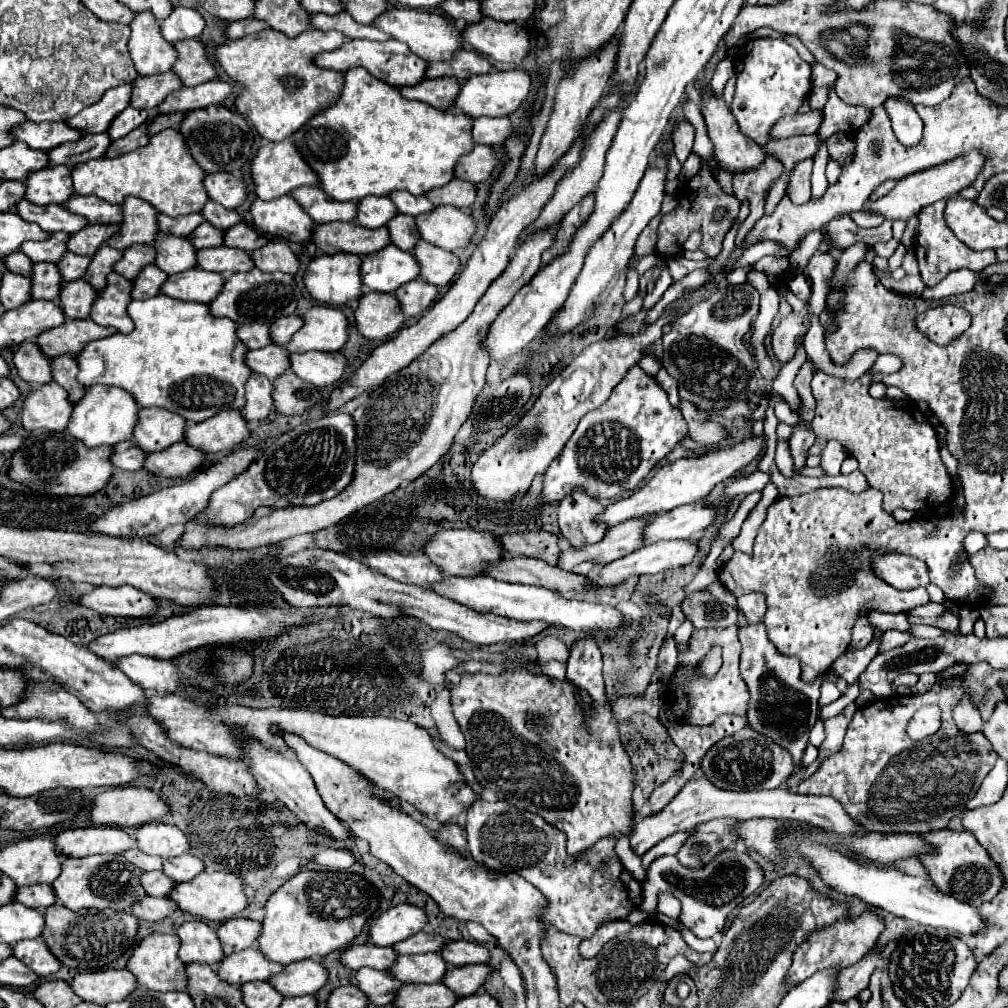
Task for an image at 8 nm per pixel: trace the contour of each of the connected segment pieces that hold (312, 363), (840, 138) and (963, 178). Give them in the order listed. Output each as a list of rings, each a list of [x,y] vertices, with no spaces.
[[[340,352],[290,354],[290,370],[314,386],[330,386],[344,374],[346,360]]]
[[[840,132],[834,134],[826,141],[832,160],[836,160],[840,166],[846,166],[850,158],[854,158],[854,136],[849,133]]]
[[[972,150],[970,154],[964,154],[962,158],[954,158],[950,162],[944,162],[944,166],[934,166],[934,170],[920,170],[918,174],[910,174],[906,178],[900,178],[890,194],[886,194],[884,198],[880,198],[876,202],[866,202],[866,208],[882,214],[888,220],[896,220],[896,218],[908,220],[912,214],[918,214],[920,208],[934,204],[936,200],[956,196],[960,190],[972,186],[972,182],[982,172],[984,164],[986,164],[986,156],[980,150]]]

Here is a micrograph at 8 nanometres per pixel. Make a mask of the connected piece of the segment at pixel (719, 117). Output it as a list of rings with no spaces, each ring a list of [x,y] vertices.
[[[706,90],[702,94],[700,110],[702,110],[702,116],[704,116],[706,126],[708,126],[708,136],[714,142],[714,152],[716,152],[718,164],[722,164],[730,172],[742,172],[742,170],[756,168],[758,164],[764,162],[762,148],[756,142],[750,142],[750,138],[746,138],[738,130],[738,124],[734,122],[734,116],[732,116],[732,112],[730,112],[730,108],[728,108],[728,104],[724,102],[722,96],[716,96],[712,90]]]

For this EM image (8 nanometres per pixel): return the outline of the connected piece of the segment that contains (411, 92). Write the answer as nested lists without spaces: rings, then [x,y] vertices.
[[[442,76],[434,80],[424,78],[422,82],[418,82],[418,86],[404,86],[398,90],[408,100],[420,100],[438,110],[448,110],[452,106],[454,96],[458,94],[458,88],[460,88],[460,82],[456,78]]]

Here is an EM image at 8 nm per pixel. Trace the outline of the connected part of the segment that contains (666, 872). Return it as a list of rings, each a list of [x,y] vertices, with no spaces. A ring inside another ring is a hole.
[[[726,850],[720,854],[716,862],[710,862],[702,870],[684,868],[676,856],[662,856],[654,860],[648,868],[648,878],[642,884],[642,906],[640,910],[648,914],[656,914],[658,896],[662,892],[672,894],[682,902],[680,920],[690,926],[690,930],[698,938],[712,938],[722,932],[726,926],[726,918],[736,910],[746,898],[750,898],[758,886],[762,884],[762,872],[756,866],[754,858],[750,858],[742,850]]]

